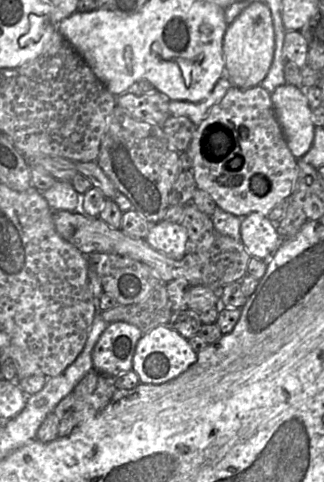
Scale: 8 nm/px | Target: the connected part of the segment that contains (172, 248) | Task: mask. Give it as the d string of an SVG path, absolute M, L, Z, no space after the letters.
M160 221L152 224L146 242L155 250L176 260L189 251L189 237L185 227L179 223Z

